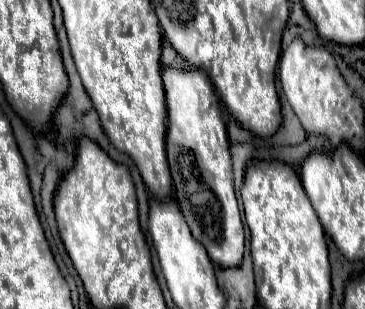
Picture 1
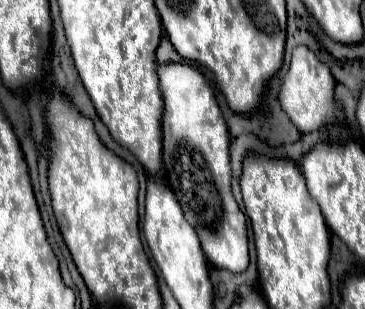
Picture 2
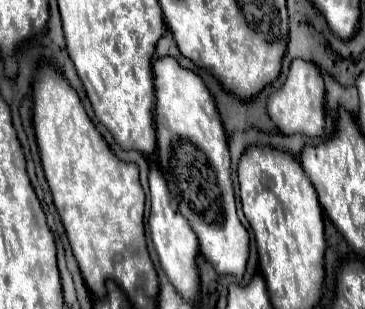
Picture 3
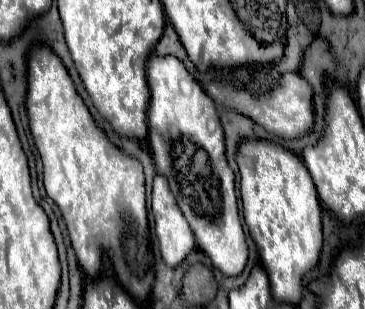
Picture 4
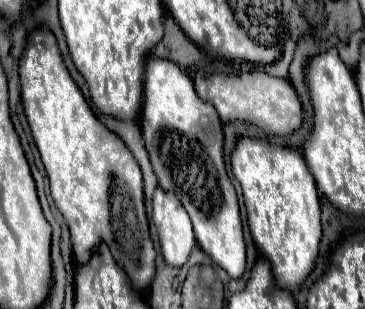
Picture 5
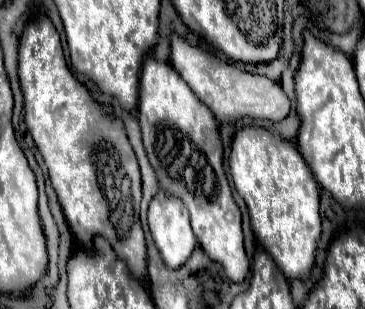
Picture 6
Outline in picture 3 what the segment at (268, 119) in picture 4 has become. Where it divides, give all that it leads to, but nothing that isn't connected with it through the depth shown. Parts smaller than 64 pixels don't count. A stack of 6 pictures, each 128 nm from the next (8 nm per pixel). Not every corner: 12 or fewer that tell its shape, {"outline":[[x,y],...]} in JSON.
{"outline":[[294,58],[268,114],[284,134],[320,136],[324,80]]}

